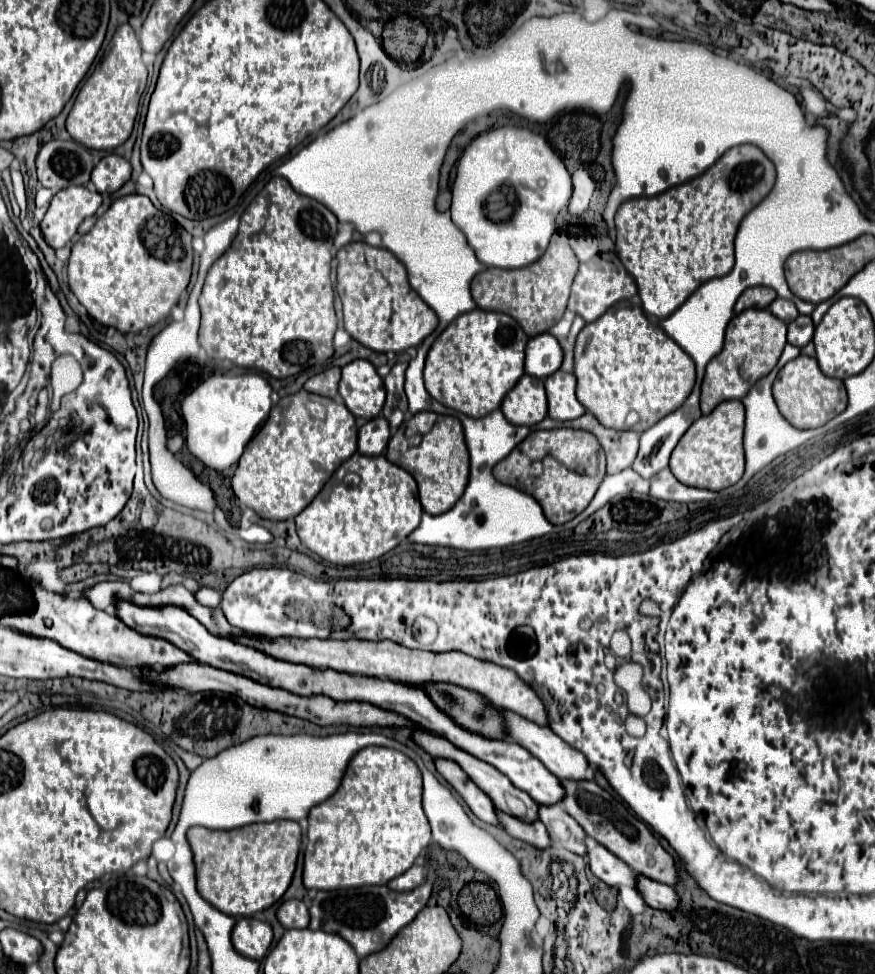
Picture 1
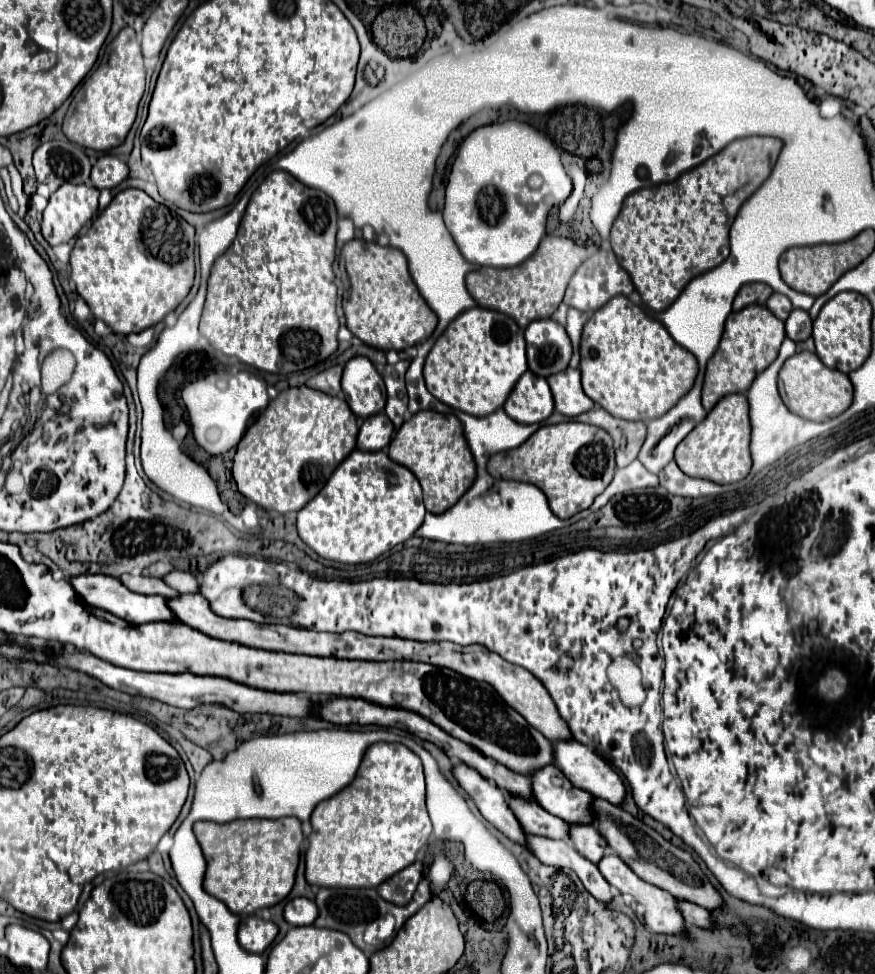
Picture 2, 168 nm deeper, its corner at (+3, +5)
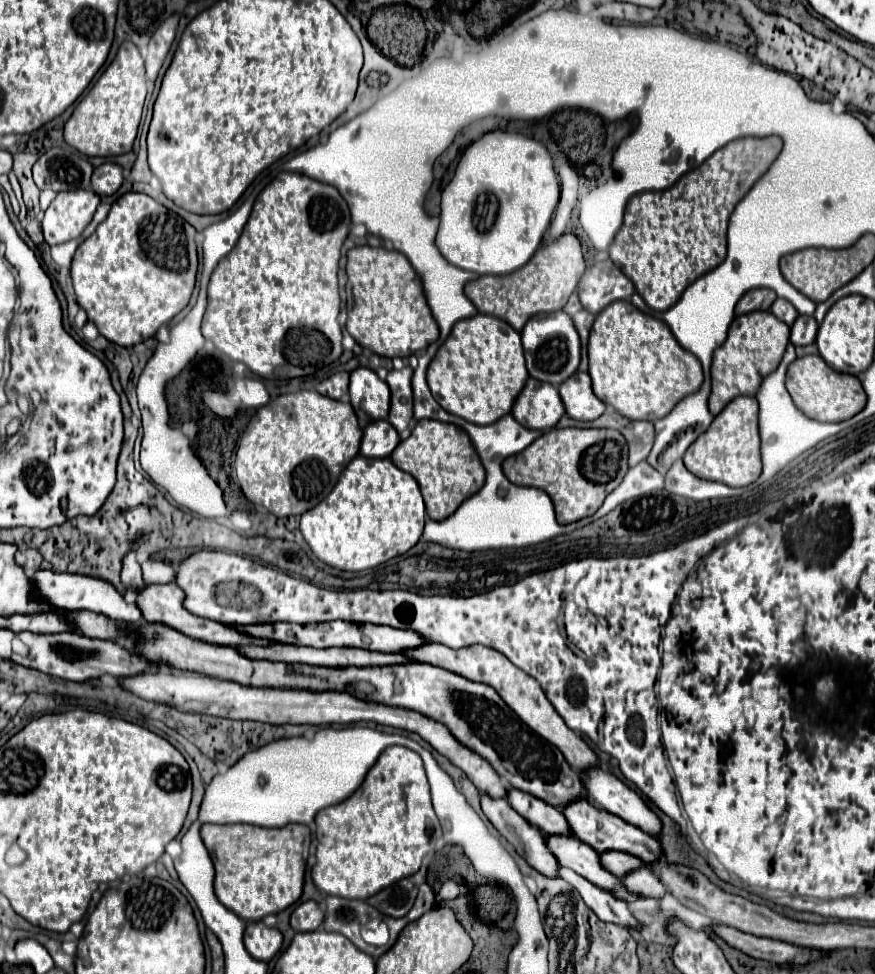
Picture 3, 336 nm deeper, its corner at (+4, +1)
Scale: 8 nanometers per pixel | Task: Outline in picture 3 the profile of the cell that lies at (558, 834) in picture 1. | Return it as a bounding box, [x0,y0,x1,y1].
[599,850,641,876]

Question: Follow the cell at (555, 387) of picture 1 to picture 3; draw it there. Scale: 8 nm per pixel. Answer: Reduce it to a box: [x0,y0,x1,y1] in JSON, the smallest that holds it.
[559,372,605,420]

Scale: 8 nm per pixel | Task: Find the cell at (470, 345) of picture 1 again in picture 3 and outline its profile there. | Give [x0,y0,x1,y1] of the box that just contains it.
[427,314,527,426]

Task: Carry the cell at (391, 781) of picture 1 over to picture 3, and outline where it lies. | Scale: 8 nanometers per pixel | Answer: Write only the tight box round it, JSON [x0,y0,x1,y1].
[311,746,441,898]

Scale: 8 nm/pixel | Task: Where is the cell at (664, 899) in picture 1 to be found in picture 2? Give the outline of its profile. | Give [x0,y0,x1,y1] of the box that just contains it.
[678,902,712,928]

